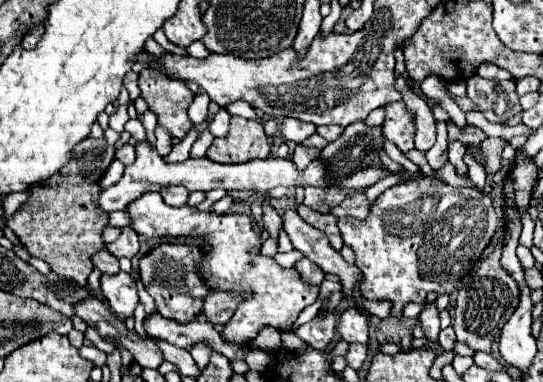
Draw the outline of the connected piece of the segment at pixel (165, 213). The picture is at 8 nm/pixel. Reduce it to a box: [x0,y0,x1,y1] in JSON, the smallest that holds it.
[126,193,320,349]

